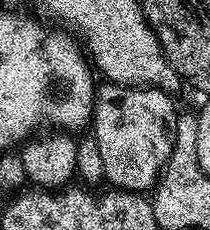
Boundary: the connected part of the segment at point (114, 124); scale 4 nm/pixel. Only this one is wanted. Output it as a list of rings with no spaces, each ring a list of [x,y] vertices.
[[[105,81],[97,89],[90,130],[98,144],[98,152],[102,152],[109,187],[148,192],[160,181],[176,139],[178,109],[172,98],[171,93],[154,86],[123,87],[117,82]]]

